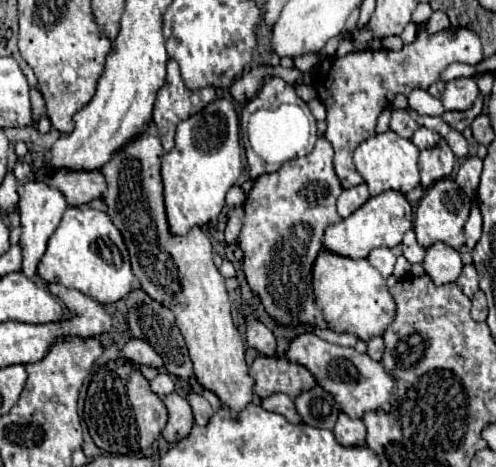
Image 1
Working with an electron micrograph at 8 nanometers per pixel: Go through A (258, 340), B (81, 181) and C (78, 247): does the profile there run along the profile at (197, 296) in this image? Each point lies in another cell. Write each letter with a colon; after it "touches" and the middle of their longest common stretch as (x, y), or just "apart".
A: touches (244, 340)
B: touches (106, 183)
C: touches (124, 243)

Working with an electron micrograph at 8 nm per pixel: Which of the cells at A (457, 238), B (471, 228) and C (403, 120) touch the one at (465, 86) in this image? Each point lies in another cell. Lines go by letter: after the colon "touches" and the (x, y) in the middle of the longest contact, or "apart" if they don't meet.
A: apart
B: apart
C: apart

